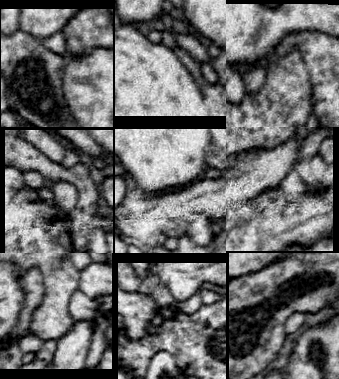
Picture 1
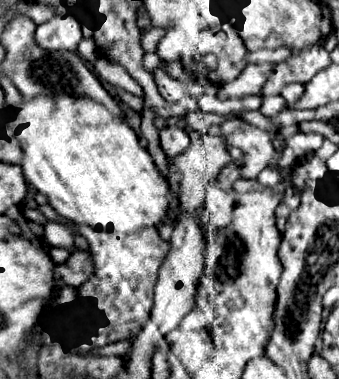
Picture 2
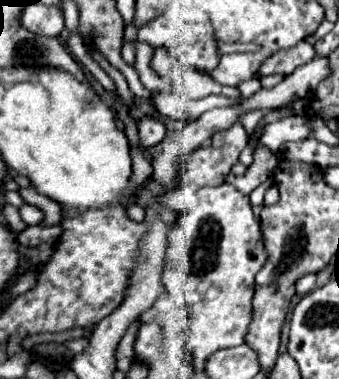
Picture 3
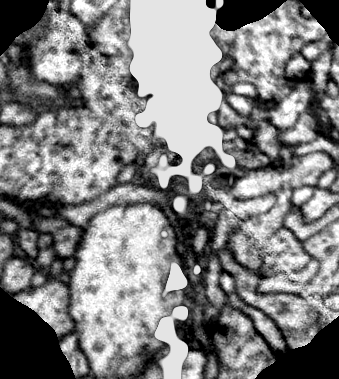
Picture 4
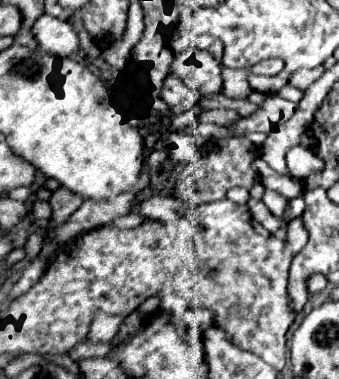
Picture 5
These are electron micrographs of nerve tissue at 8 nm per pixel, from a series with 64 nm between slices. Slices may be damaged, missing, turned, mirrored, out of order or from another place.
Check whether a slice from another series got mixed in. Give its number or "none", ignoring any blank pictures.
none

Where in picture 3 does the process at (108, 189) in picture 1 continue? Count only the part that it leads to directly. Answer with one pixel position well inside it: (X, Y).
(152, 131)

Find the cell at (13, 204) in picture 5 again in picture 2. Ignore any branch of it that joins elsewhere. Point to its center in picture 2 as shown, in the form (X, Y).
(0, 228)

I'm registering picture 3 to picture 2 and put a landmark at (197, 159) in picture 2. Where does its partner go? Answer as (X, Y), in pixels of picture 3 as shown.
(174, 145)

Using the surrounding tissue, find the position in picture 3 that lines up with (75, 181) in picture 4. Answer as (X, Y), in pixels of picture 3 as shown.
(88, 240)

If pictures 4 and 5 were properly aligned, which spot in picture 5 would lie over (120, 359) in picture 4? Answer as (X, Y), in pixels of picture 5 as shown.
(14, 80)

